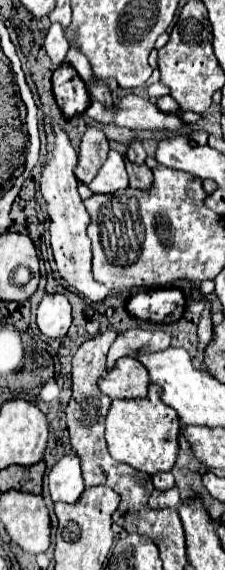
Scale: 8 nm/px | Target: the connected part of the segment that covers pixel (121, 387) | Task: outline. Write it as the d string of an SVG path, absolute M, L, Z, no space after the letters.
M121 357L113 369L99 379L99 389L111 399L133 399L147 393L147 369L133 357Z

